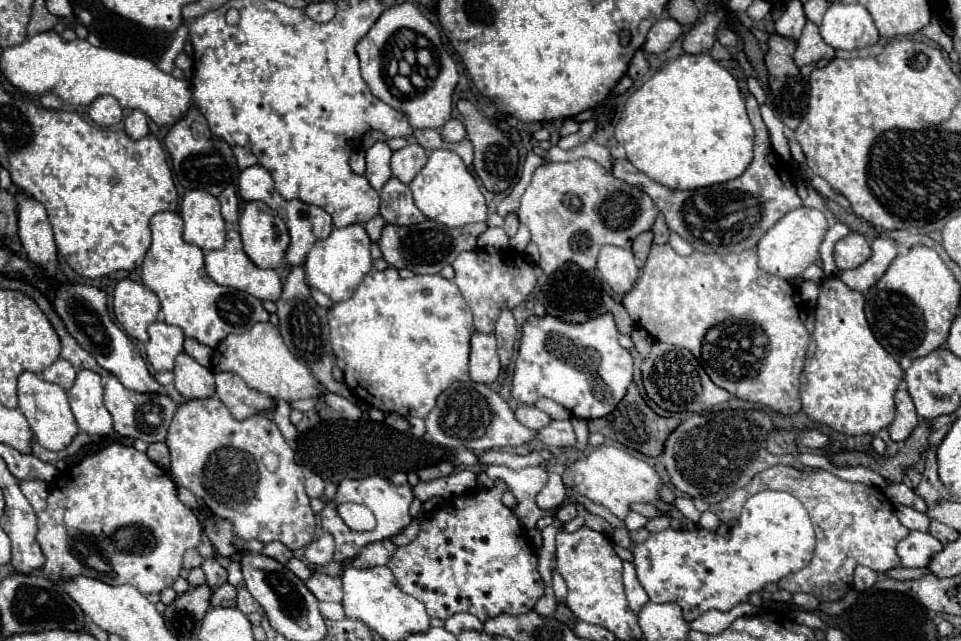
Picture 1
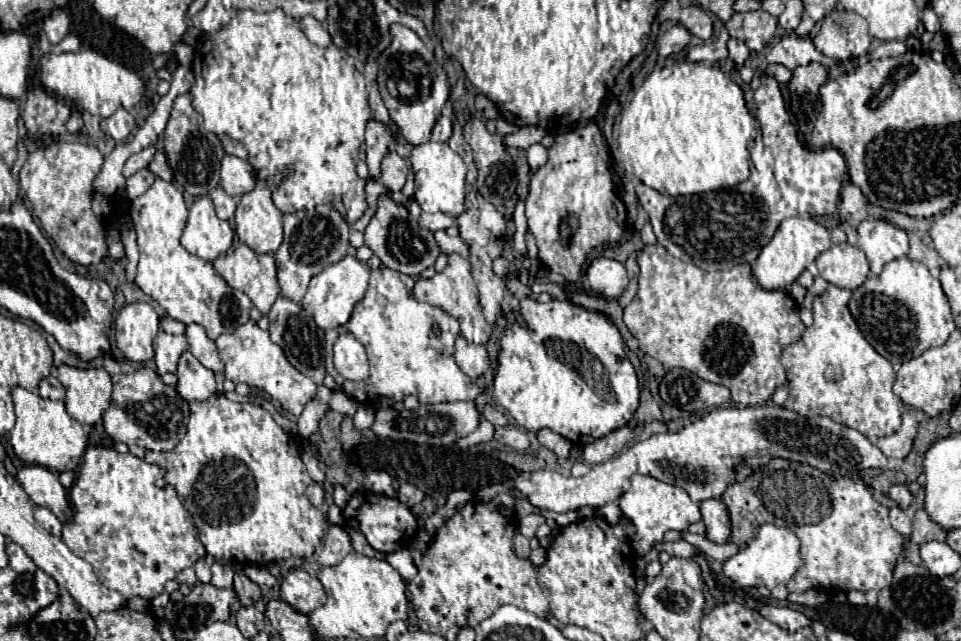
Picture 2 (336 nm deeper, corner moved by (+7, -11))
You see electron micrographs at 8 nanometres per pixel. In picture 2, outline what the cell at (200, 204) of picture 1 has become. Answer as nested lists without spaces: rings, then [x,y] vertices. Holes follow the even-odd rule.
[[[197,197],[189,209],[181,245],[205,261],[215,261],[229,251],[233,245],[233,235],[231,225],[215,215],[213,201],[209,197]]]

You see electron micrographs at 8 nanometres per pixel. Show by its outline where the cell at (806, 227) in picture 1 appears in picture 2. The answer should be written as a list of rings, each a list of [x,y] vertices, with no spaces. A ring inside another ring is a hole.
[[[789,217],[775,231],[773,239],[761,249],[753,273],[763,289],[787,289],[807,269],[807,265],[813,263],[817,255],[829,247],[831,247],[831,235],[823,225],[815,223],[813,219]]]

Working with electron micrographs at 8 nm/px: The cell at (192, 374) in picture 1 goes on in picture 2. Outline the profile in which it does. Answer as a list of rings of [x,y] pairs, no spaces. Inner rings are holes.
[[[185,351],[179,359],[177,367],[177,393],[187,401],[203,401],[209,399],[217,391],[215,373],[205,369],[191,351]]]

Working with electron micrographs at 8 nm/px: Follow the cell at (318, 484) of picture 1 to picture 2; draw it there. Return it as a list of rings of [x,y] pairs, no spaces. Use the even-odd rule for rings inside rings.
[[[311,483],[307,487],[307,499],[315,505],[315,507],[321,507],[321,503],[325,501],[325,489],[321,483]]]

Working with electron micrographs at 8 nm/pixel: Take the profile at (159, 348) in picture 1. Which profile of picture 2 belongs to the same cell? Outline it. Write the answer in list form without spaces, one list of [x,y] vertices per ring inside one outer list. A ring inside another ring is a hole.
[[[161,329],[157,333],[157,337],[153,339],[153,349],[155,349],[157,373],[159,375],[175,373],[179,357],[187,349],[187,339],[185,339],[185,335],[169,335]]]

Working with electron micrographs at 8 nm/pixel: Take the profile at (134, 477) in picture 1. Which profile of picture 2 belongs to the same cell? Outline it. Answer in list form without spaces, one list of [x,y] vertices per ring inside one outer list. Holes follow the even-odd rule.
[[[91,446],[85,451],[83,465],[69,491],[73,503],[73,521],[63,525],[63,543],[81,559],[93,565],[101,583],[113,591],[131,597],[151,599],[163,593],[163,585],[175,579],[179,571],[193,567],[197,559],[205,557],[205,547],[199,541],[199,531],[183,507],[175,487],[165,481],[165,469],[149,465],[131,453],[117,453],[113,448]]]

